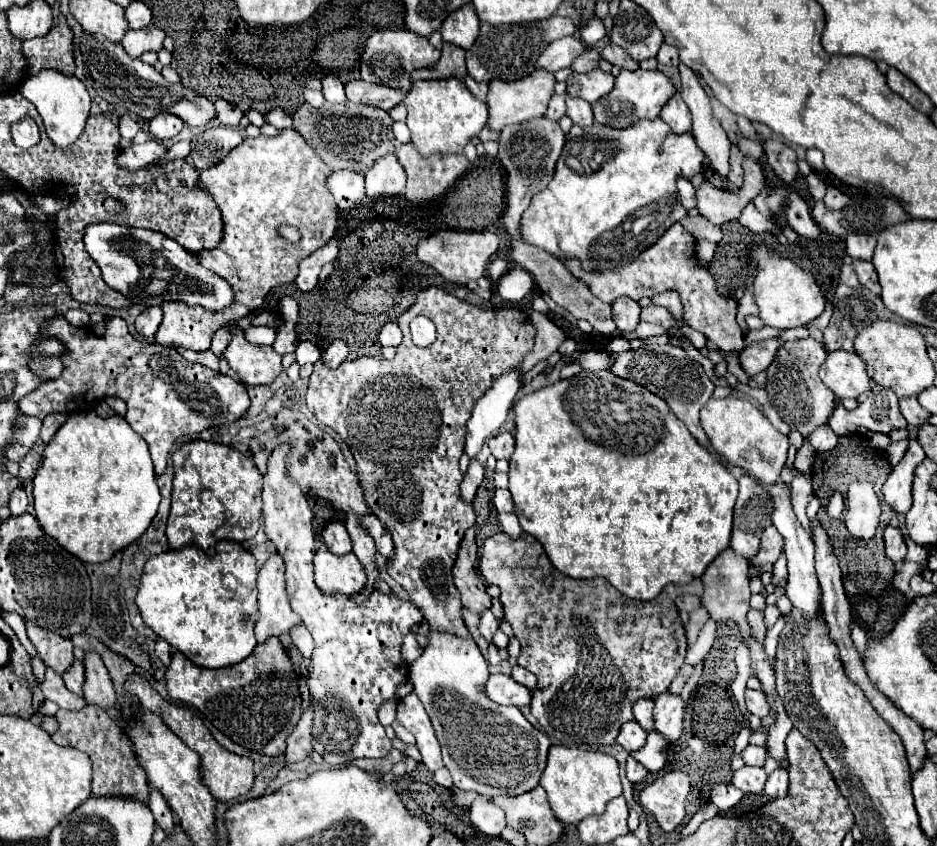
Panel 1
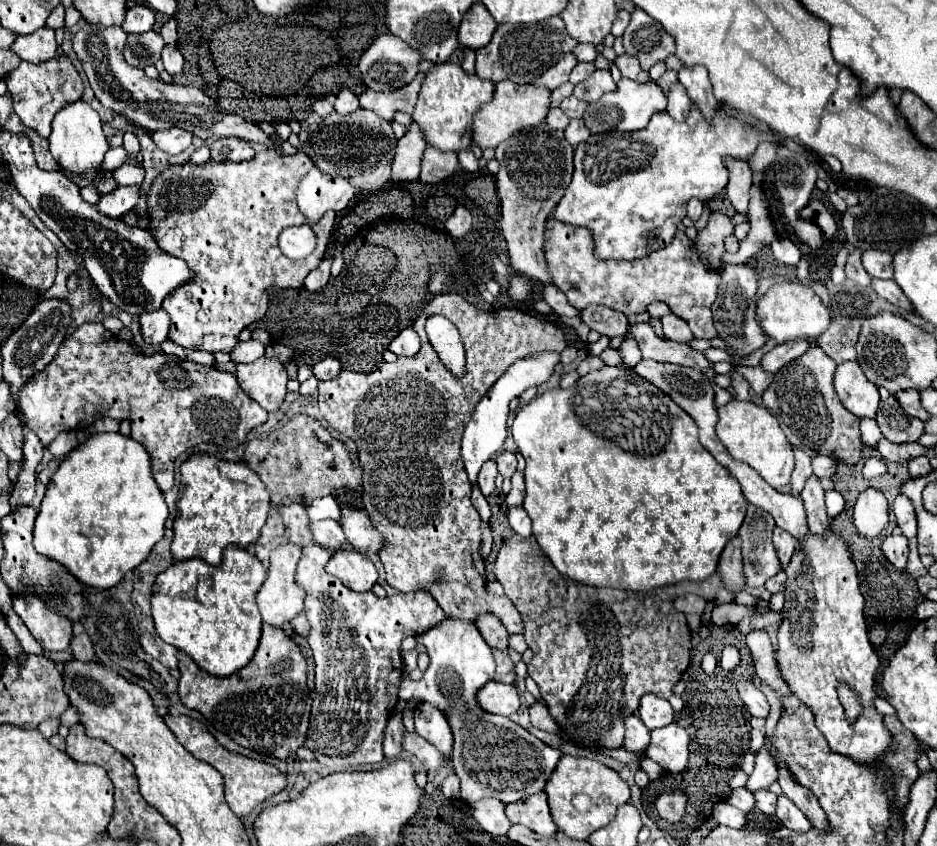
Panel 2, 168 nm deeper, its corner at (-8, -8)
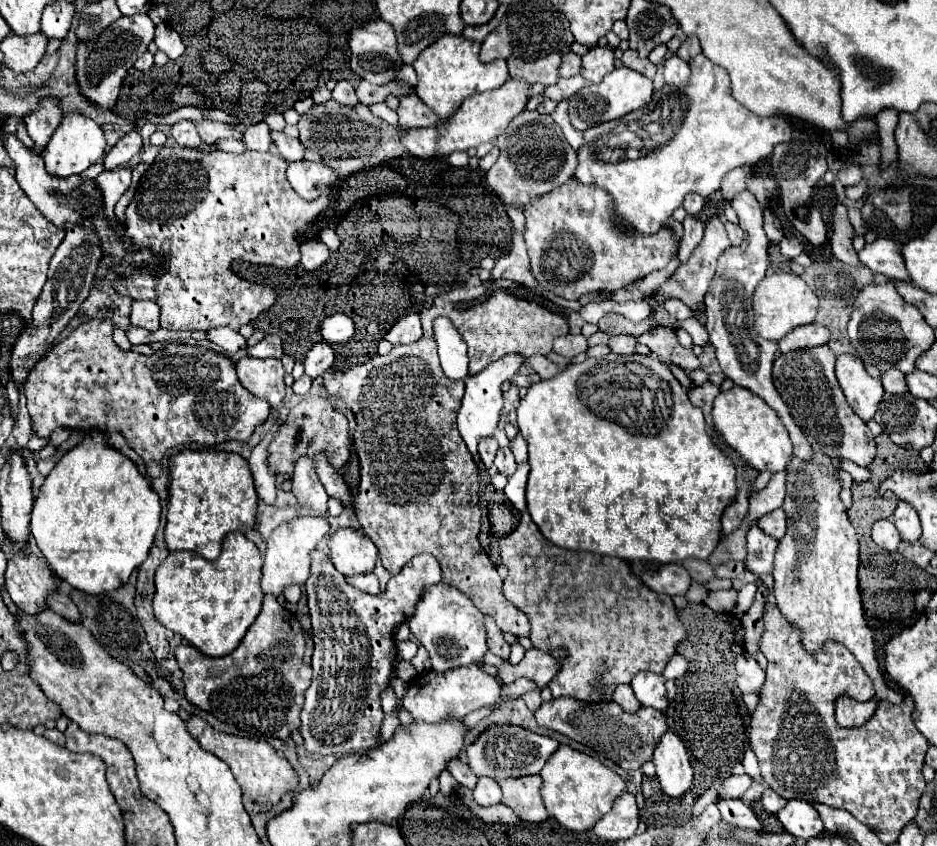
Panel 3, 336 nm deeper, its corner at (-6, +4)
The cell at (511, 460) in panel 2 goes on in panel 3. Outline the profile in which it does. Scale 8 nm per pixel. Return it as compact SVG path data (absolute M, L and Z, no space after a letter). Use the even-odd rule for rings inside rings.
M499 448L499 450L497 450L495 466L497 466L497 470L499 470L501 474L507 474L507 476L511 476L511 474L515 472L517 464L515 464L515 460L513 460L511 448Z

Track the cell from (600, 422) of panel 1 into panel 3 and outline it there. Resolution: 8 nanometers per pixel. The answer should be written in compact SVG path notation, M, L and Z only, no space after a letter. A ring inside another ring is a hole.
M609 354L607 358L587 358L581 364L567 366L551 380L539 380L531 384L527 394L521 398L517 408L519 432L529 444L529 480L527 480L527 508L533 522L539 526L541 534L565 550L585 550L601 556L615 556L623 560L639 562L659 562L659 564L681 564L683 560L707 560L709 554L717 548L721 540L721 516L737 494L737 470L727 456L713 446L711 436L707 434L703 412L693 406L687 398L687 390L673 378L669 368L653 356L619 356Z

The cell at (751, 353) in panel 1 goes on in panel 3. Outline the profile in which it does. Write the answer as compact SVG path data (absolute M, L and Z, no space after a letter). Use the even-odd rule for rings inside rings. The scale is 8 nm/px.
M805 324L801 328L791 330L785 338L781 338L779 352L791 352L791 350L799 350L799 348L813 348L813 346L821 346L829 342L829 332L819 326L819 324Z

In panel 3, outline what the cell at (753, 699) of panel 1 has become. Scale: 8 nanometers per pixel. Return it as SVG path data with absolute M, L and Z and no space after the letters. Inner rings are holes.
M741 654L735 660L737 673L736 684L743 694L759 694L761 684L765 682L765 672L761 670L757 661L751 654Z

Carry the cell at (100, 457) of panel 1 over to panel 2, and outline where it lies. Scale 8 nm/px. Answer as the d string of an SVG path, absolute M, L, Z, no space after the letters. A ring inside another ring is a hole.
M115 432L115 434L95 434L85 444L81 444L77 450L73 450L63 460L63 464L57 468L57 472L53 474L53 478L51 478L51 482L47 486L45 498L41 502L39 516L35 520L33 546L35 546L35 550L39 554L43 554L43 556L59 562L63 568L67 568L69 574L73 574L81 584L91 586L91 588L97 588L97 590L109 590L109 588L113 588L113 586L117 586L121 582L121 578L125 576L125 572L137 568L149 556L149 552L153 550L153 546L163 538L163 526L165 526L167 516L169 516L167 504L165 504L163 494L161 494L161 490L157 488L157 484L155 484L155 480L151 476L151 460L147 458L147 450L143 450L143 446L139 446L139 442L135 442L133 438L125 438L119 432Z

